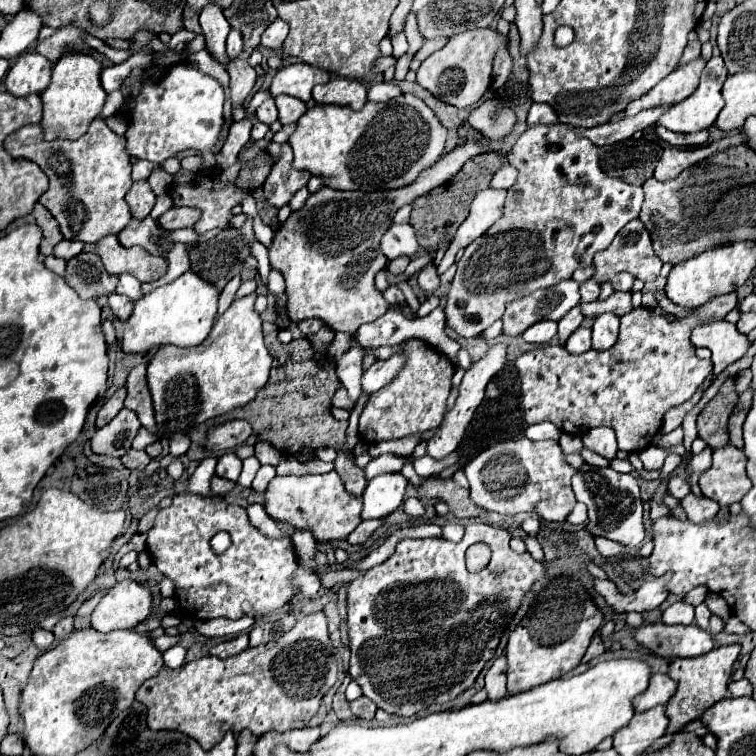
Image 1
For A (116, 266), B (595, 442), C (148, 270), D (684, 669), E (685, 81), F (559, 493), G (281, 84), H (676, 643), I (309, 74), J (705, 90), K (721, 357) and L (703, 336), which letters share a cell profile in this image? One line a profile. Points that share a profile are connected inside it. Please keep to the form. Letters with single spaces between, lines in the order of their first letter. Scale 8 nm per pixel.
A C
B
D
E
F
G I
H
J
K L

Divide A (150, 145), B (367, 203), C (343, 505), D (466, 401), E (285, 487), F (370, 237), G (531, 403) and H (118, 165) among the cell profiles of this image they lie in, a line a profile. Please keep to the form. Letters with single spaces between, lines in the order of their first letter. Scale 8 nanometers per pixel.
A
B F
C E
D
G
H

